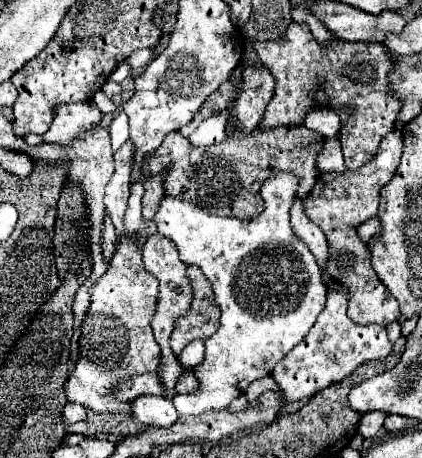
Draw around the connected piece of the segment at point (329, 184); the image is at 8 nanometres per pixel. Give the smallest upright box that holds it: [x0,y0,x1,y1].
[302,130,402,326]

